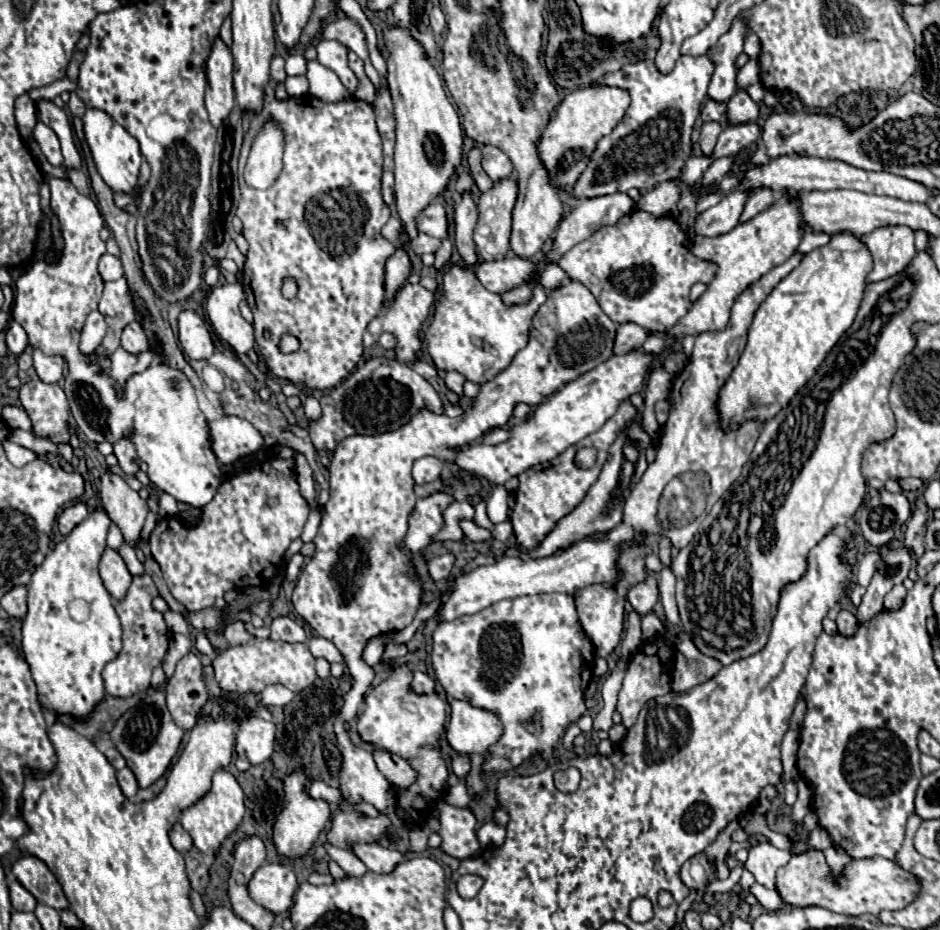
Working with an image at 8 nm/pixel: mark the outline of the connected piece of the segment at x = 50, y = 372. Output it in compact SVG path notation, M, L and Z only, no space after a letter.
M34 347L32 357L34 357L34 369L44 383L56 383L62 379L64 359L60 355L46 355L38 347Z

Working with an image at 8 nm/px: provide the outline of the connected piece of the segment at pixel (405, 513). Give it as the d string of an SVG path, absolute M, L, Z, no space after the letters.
M566 281L562 287L548 293L546 303L534 315L528 345L516 353L510 367L506 367L502 373L498 373L494 381L488 381L480 387L476 401L462 415L452 419L448 415L436 415L428 409L420 409L420 411L416 411L416 415L412 415L412 419L404 427L400 427L396 431L388 431L382 435L352 435L352 437L346 437L344 441L340 441L340 447L336 447L332 463L328 467L328 471L330 471L330 499L324 505L320 529L318 529L318 535L314 537L316 553L298 575L298 581L296 581L296 587L292 593L292 603L294 603L296 613L300 617L304 617L320 637L332 641L338 647L338 651L344 655L346 667L354 679L352 689L344 697L344 707L340 709L336 723L334 723L338 749L342 753L340 789L342 789L342 795L346 801L350 801L350 803L366 801L366 803L372 803L374 807L390 807L396 803L396 793L392 789L392 785L388 783L388 779L378 771L372 753L368 749L360 749L360 747L354 747L350 743L346 729L344 729L344 723L348 719L356 719L360 705L364 703L364 695L370 689L372 679L374 679L374 669L370 665L366 665L362 659L362 651L364 651L366 643L372 637L386 635L386 633L400 631L400 629L408 627L412 623L416 611L422 605L424 585L422 585L422 581L414 569L412 557L402 547L404 535L408 533L408 517L410 517L418 499L413 491L414 480L410 477L414 461L422 459L426 455L432 455L432 457L440 459L442 463L452 463L456 459L458 447L466 447L470 443L476 443L490 429L506 425L518 403L526 403L532 407L540 405L546 397L556 393L562 385L578 379L580 375L588 373L596 365L604 363L604 359L608 359L612 355L614 335L616 335L616 323L600 309L594 295L582 283Z

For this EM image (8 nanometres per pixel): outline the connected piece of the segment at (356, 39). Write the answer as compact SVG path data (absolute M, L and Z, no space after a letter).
M344 17L344 19L336 19L336 21L328 23L328 25L324 25L320 39L322 39L322 41L324 41L324 39L338 39L338 41L344 43L348 49L352 49L352 51L364 61L366 75L368 75L368 79L374 83L374 89L376 89L376 91L380 89L378 71L374 69L374 65L372 65L372 61L370 61L370 55L368 55L366 35L364 35L364 31L360 29L360 25L358 25L356 19Z

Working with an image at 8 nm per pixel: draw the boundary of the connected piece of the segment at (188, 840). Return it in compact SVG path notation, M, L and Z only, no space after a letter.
M176 823L172 829L170 829L170 841L172 845L180 851L180 853L186 853L190 847L192 847L192 837L188 835L188 831L184 831L184 827L180 823Z

